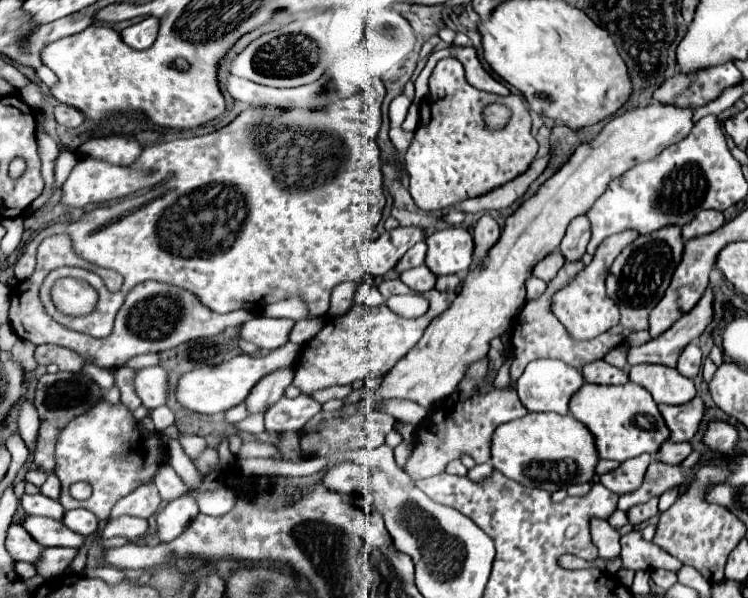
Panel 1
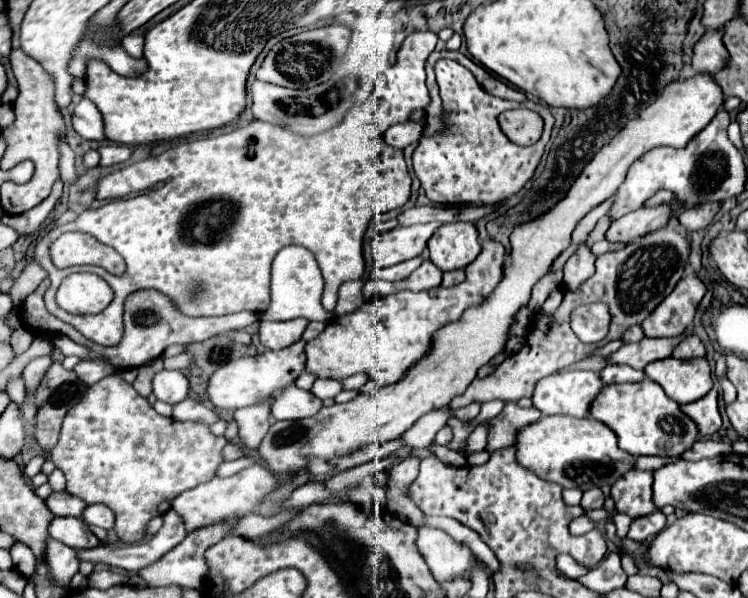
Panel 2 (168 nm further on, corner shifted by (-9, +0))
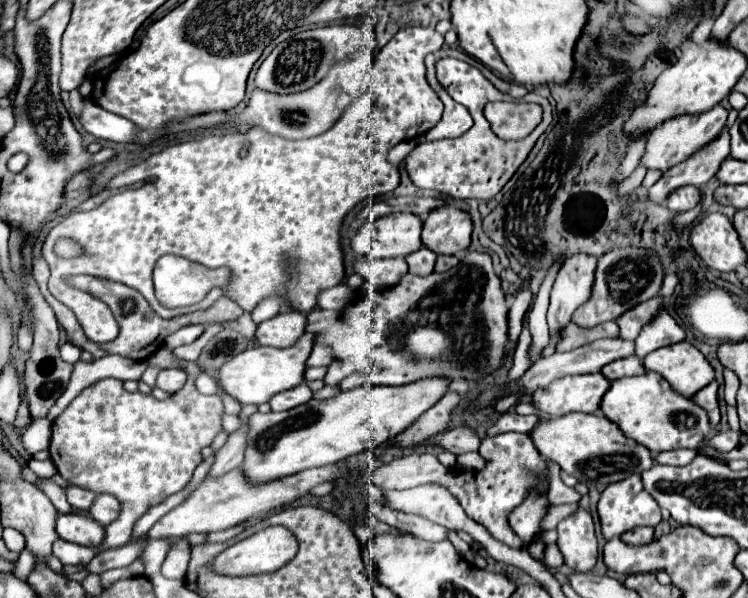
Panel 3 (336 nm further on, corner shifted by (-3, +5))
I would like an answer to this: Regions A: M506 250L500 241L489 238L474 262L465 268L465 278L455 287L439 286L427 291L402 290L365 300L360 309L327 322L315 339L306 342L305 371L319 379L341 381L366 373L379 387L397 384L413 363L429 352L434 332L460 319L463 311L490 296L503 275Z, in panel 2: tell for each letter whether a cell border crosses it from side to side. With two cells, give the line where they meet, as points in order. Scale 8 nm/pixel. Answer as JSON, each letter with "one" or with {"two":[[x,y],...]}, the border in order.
{"A":"one"}

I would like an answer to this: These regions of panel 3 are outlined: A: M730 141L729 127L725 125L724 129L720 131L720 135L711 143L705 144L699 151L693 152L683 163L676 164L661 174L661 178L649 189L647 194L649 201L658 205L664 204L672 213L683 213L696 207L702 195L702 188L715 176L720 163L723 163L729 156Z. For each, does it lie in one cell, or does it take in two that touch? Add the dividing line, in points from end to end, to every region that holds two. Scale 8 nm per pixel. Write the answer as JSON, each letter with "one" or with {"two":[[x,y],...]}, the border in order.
{"A":{"two":[[700,190],[691,184],[677,187],[664,203]]}}

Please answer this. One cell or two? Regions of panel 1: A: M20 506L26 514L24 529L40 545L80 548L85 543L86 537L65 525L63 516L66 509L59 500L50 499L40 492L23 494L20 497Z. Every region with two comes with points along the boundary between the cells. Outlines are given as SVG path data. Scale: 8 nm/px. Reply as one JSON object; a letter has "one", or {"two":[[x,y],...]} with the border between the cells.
{"A":{"two":[[26,516],[42,515],[62,520]]}}

